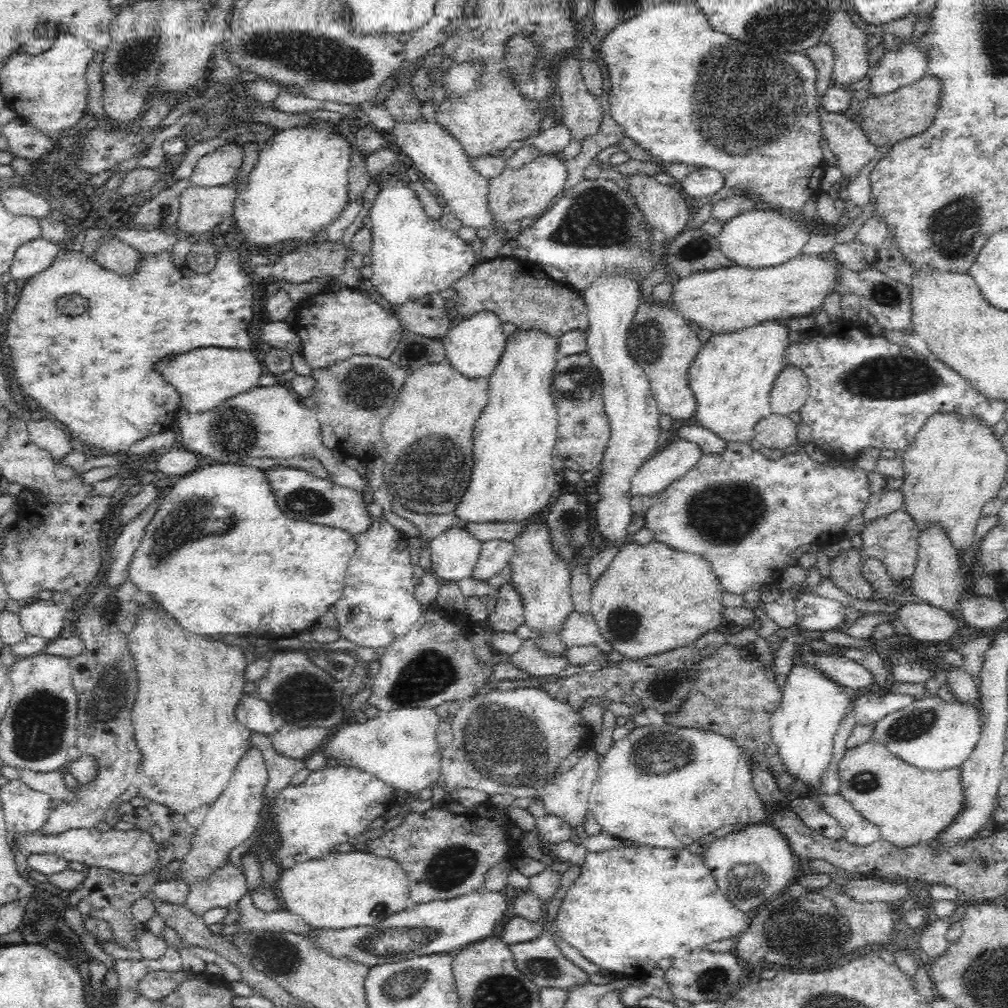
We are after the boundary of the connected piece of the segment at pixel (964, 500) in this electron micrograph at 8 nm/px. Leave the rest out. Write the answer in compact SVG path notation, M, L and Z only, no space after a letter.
M934 411L902 454L902 508L912 515L918 528L928 521L940 521L953 546L962 552L968 551L973 544L977 520L984 506L1000 490L1007 471L1007 454L992 426L978 415Z

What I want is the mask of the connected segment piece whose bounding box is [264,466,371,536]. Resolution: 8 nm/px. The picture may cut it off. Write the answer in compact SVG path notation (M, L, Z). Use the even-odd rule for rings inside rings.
M280 466L266 469L264 474L273 490L278 508L291 520L340 528L353 536L370 526L371 515L364 505L362 495L355 490L338 486L329 477L322 478L305 470Z

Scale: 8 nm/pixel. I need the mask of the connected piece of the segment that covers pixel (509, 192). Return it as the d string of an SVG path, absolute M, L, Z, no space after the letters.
M540 154L519 169L508 166L498 176L487 180L488 210L500 226L521 221L526 217L540 216L562 194L568 169L558 154Z

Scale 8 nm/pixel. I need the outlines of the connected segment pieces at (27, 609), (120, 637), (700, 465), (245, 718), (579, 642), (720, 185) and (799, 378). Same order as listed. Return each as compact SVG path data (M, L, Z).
M52 599L38 600L32 604L24 604L19 618L26 634L52 642L59 638L64 628L65 613Z
M84 612L80 616L78 628L84 638L84 652L76 658L68 658L73 677L73 686L78 693L78 733L76 746L82 753L94 755L98 761L98 778L90 784L81 785L76 788L80 800L74 804L59 804L55 809L50 811L50 816L42 828L37 833L40 836L58 836L68 830L74 829L91 829L98 827L104 822L102 814L106 807L116 798L126 787L137 784L139 778L139 763L142 760L142 753L138 749L136 737L134 736L133 724L131 721L131 712L133 709L133 700L136 691L138 691L138 676L133 660L127 649L127 635L118 630L116 626L116 612L111 614L108 619L100 619L100 612Z
M728 442L728 446L721 454L702 454L702 458L695 464L694 468L676 479L670 486L664 489L653 506L645 513L645 526L652 531L654 541L666 544L673 549L682 552L693 552L700 554L712 564L714 573L720 580L720 587L732 594L743 594L748 590L767 589L773 582L776 582L778 573L790 567L791 554L808 543L840 543L845 538L844 526L856 514L862 512L870 500L870 489L868 487L868 475L859 467L846 468L844 466L830 467L827 462L818 463L812 460L805 451L798 450L795 453L785 453L781 458L770 460L764 457L760 451L755 451L749 443Z
M244 694L239 698L235 715L237 721L249 731L270 736L276 729L272 722L271 708L256 694Z
M574 611L573 614L570 614L560 635L562 635L562 641L568 645L568 648L592 645L604 655L608 655L614 650L610 642L604 639L590 614L580 615Z
M702 166L688 174L681 184L691 201L695 198L710 198L725 188L724 175L720 171Z
M786 363L769 392L771 411L781 415L798 412L805 403L808 389L805 372L792 363Z

